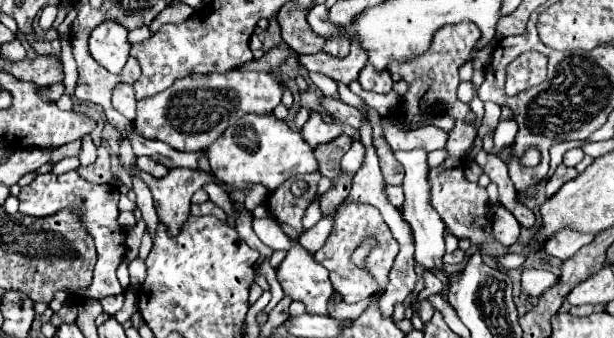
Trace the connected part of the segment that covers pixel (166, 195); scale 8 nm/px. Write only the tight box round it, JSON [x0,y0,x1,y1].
[137,167,217,233]

